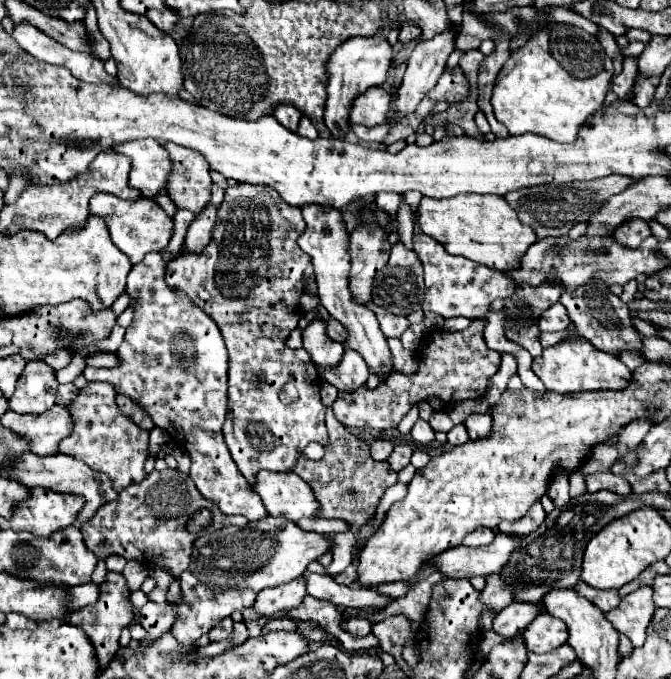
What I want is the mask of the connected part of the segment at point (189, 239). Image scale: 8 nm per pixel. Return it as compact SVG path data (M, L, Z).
M210 205L190 223L184 239L186 253L202 253L202 249L210 243L210 233L214 229L216 213L218 213L218 205Z

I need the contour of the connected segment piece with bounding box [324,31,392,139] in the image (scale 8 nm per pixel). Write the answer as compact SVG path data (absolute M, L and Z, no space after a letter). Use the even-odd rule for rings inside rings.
M380 31L374 37L354 37L350 41L344 41L330 55L330 81L326 85L328 101L326 101L326 111L324 111L324 123L332 131L332 137L338 137L338 139L346 137L350 129L348 113L350 113L352 101L366 89L378 87L386 81L390 59L392 59L392 47Z

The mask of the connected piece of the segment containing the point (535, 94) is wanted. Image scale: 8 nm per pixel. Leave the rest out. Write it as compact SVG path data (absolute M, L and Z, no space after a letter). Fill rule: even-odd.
M552 21L510 53L496 77L490 103L510 135L536 133L558 143L572 143L586 119L602 109L612 75L612 59L596 37L570 23Z

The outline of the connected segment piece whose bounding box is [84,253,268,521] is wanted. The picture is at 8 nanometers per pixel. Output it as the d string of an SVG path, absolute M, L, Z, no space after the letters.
M148 253L144 261L134 265L128 273L126 293L130 295L130 305L134 309L132 325L126 329L122 345L116 349L116 357L120 359L118 367L112 369L96 369L86 367L84 377L88 381L106 381L114 385L116 393L122 393L130 397L136 405L140 405L154 421L156 427L164 429L170 439L190 455L192 469L190 477L196 485L196 489L202 493L202 497L214 501L214 505L224 515L244 515L250 521L258 521L266 517L266 509L260 501L260 497L250 489L248 481L238 473L236 463L230 457L230 451L226 449L226 443L222 439L222 423L226 419L226 387L228 387L228 351L222 341L220 329L214 325L214 321L202 313L184 293L178 293L178 289L170 289L164 281L166 265L176 255L164 255L164 253Z

